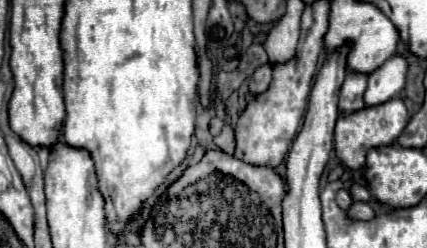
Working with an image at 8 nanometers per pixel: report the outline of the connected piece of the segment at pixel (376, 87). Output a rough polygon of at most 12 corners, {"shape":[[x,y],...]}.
{"shape":[[389,57],[369,73],[365,105],[399,95],[407,79],[407,59]]}

